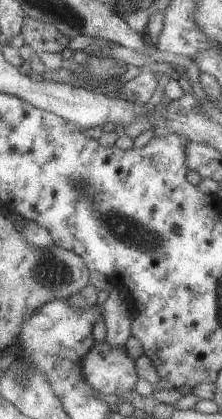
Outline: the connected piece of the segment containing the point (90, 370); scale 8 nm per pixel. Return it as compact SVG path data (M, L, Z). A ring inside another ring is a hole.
M106 340L95 342L81 359L81 373L90 389L120 397L132 391L138 379L131 358L122 346L111 346Z

